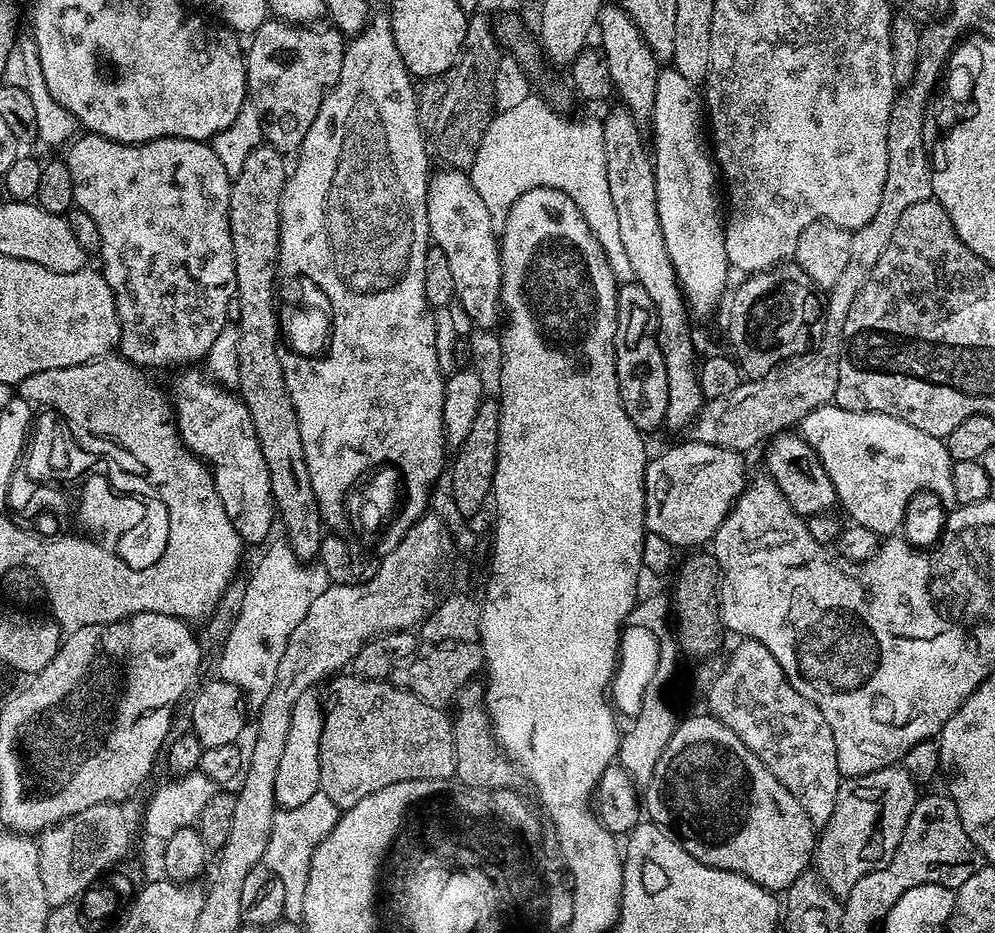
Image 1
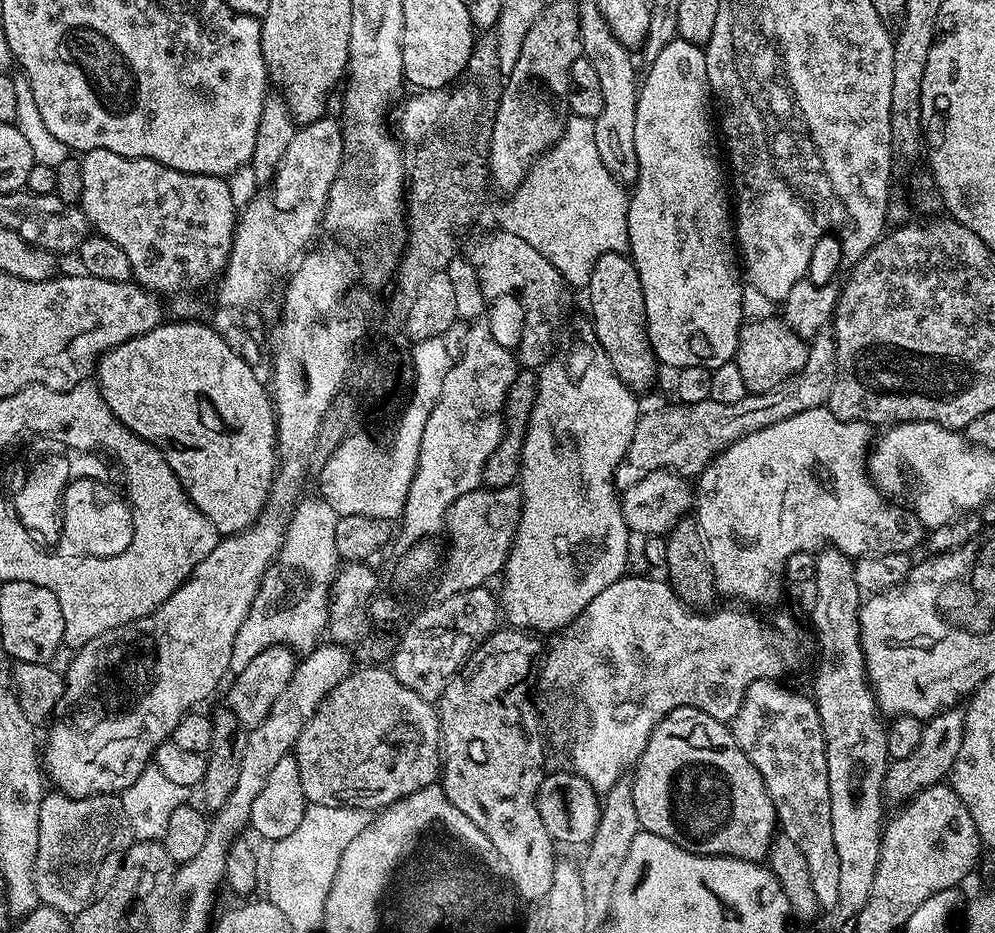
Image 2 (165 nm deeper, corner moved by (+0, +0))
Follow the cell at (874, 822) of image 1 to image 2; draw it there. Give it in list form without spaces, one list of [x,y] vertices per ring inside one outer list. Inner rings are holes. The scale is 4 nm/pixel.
[[[955,707],[932,716],[925,723],[918,749],[907,758],[889,763],[884,775],[884,793],[887,801],[903,803],[906,799],[912,799],[922,789],[941,783],[951,773],[959,747],[962,746],[962,738],[965,736],[964,713],[963,709]]]

